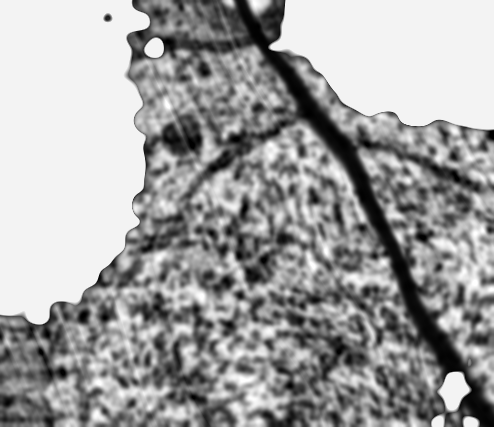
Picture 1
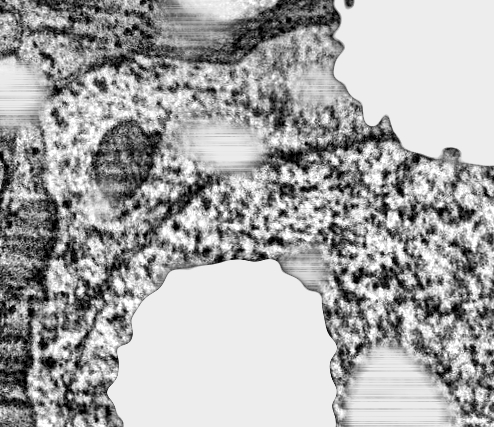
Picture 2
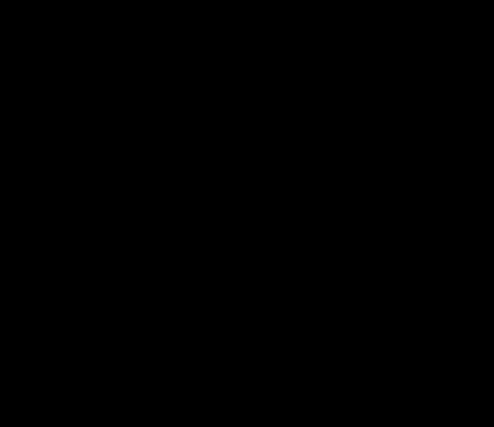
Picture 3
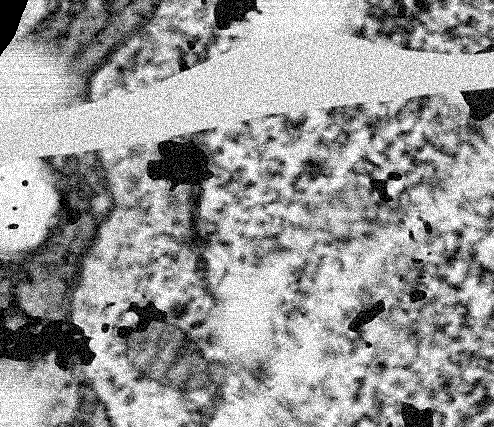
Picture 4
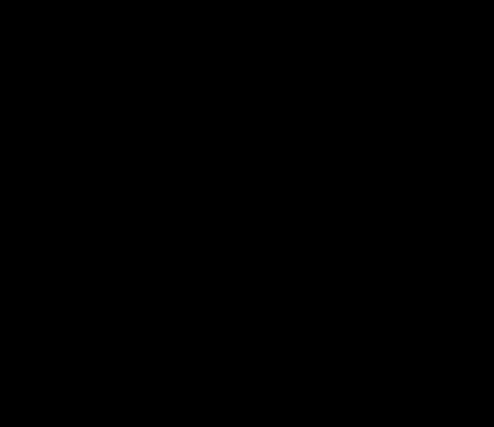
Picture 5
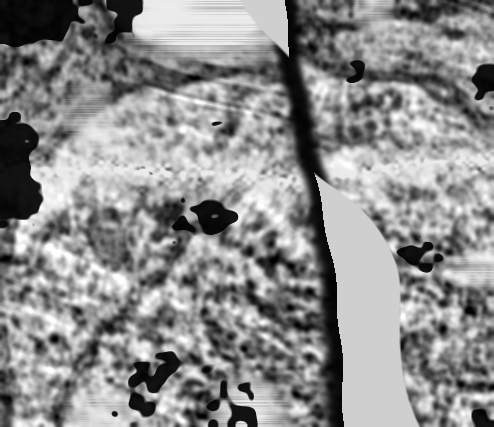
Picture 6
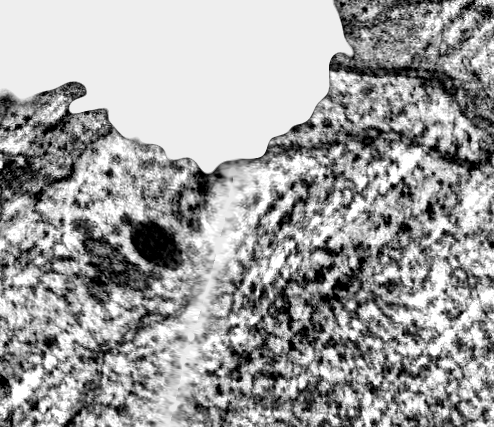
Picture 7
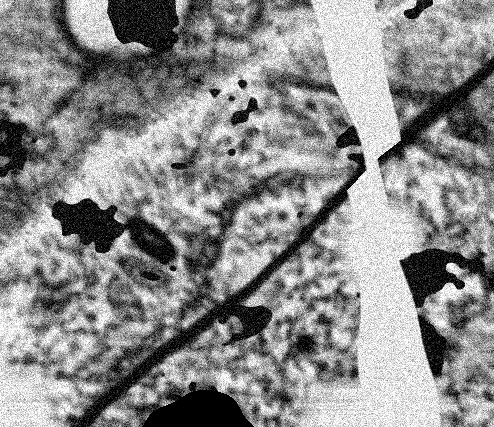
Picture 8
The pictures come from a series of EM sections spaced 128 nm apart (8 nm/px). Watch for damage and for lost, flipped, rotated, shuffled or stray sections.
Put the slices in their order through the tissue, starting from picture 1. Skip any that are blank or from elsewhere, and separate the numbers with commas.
1, 2, 4, 6, 7, 8

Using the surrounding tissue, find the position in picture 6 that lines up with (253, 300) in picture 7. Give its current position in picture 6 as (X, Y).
(242, 310)

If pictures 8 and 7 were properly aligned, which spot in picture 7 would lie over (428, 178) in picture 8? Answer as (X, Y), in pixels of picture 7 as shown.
(426, 186)

